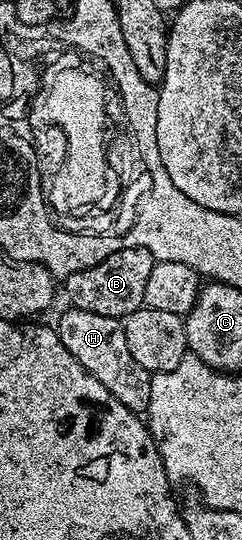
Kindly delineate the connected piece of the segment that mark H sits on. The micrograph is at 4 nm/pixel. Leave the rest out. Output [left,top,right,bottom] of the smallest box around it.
[55,306,151,414]

